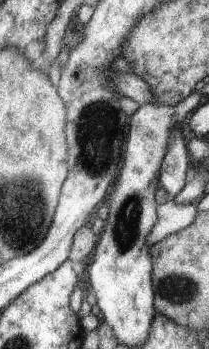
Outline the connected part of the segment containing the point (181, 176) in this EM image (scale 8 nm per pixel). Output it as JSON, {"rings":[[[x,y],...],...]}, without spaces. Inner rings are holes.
{"rings":[[[181,126],[175,129],[167,154],[162,160],[159,184],[171,198],[175,198],[183,190],[187,182],[185,176],[189,172],[189,166],[193,165],[186,149],[187,138],[186,130],[181,130]]]}

